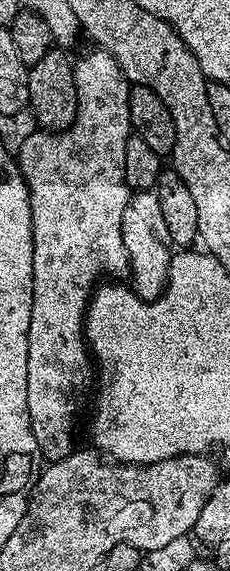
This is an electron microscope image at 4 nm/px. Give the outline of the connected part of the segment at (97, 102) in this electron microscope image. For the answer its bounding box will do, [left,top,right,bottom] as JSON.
[17,48,133,463]

